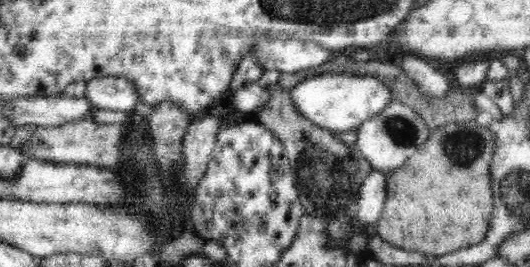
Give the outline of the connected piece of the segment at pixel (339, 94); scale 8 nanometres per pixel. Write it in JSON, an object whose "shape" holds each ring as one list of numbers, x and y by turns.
{"shape":[[323,73,308,76,289,91,296,109,316,125,333,133,356,129,362,122,376,117,393,101,393,89,376,76,348,73]]}

